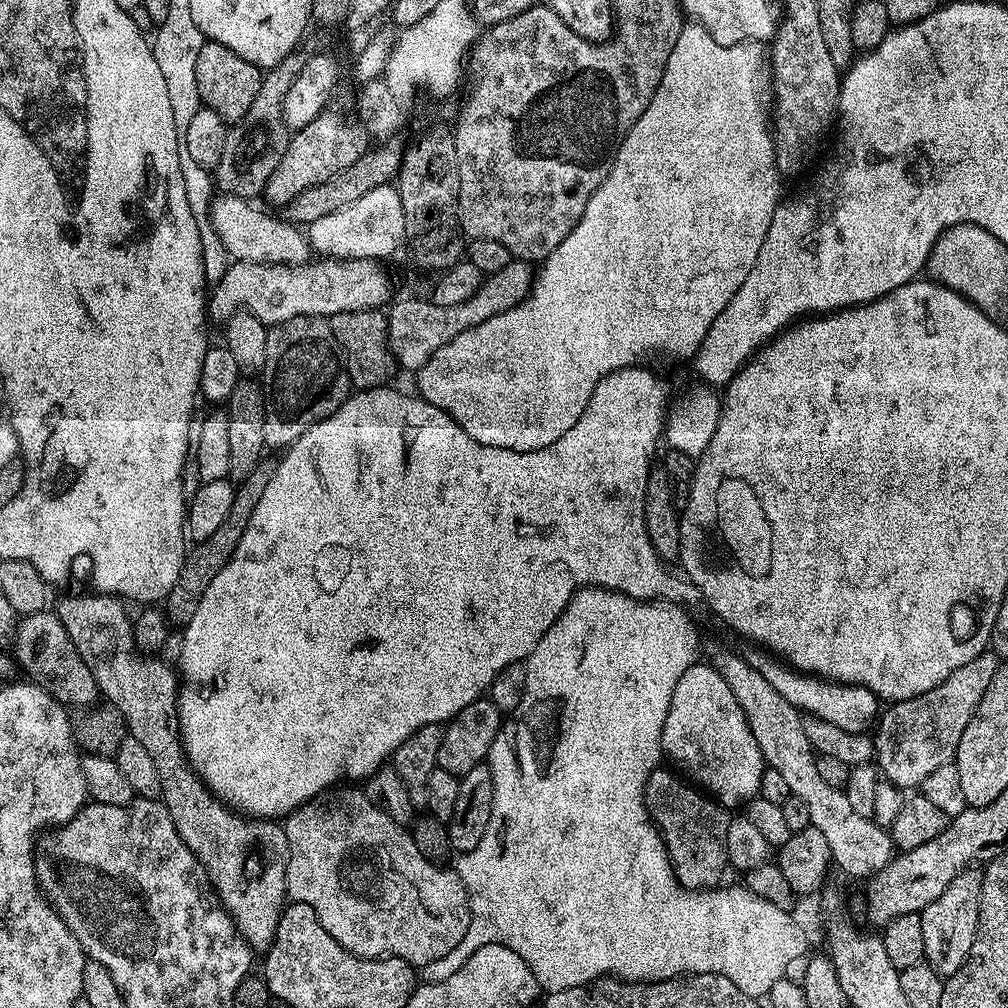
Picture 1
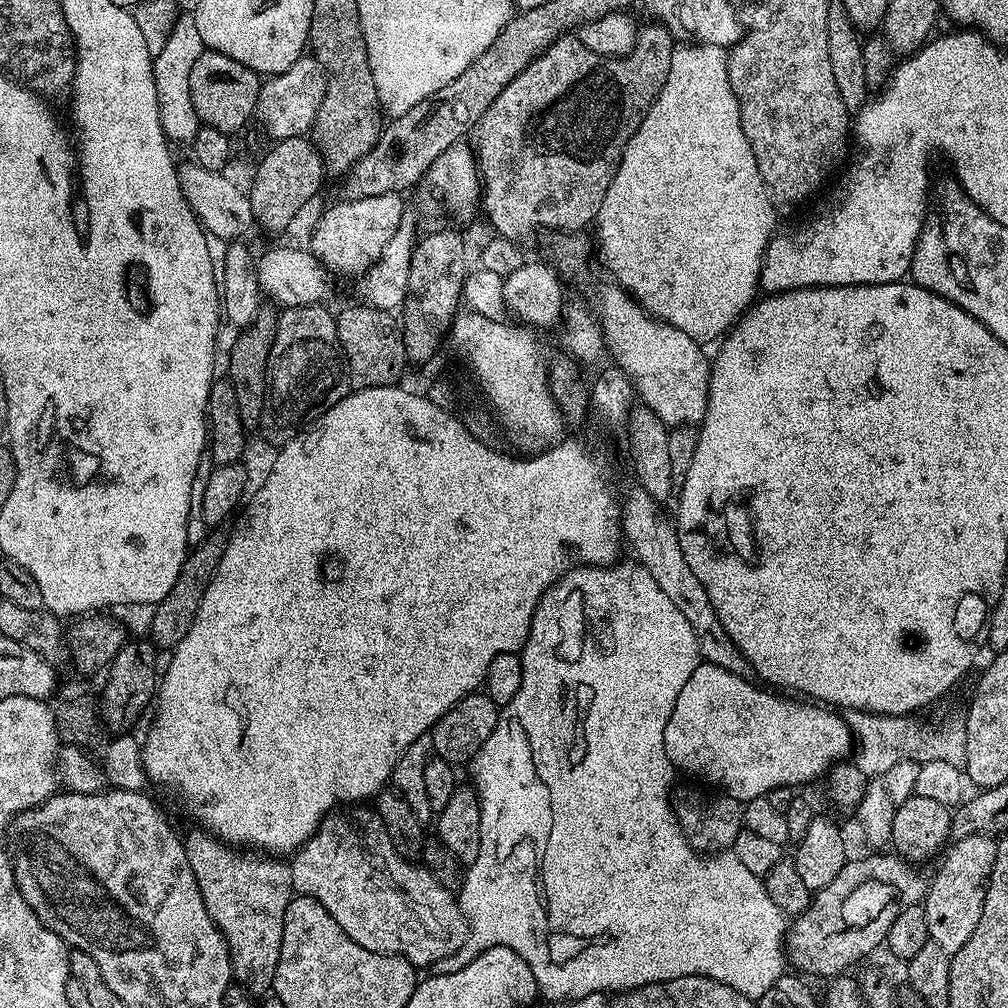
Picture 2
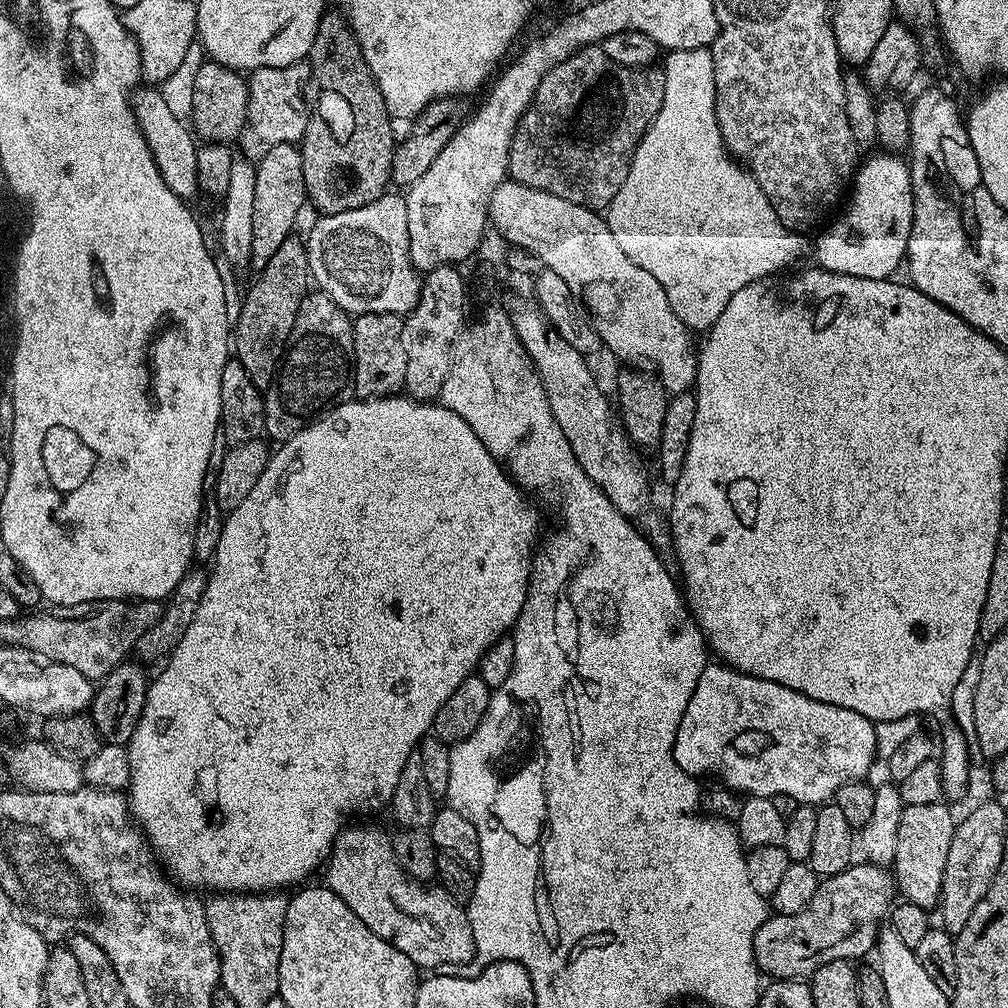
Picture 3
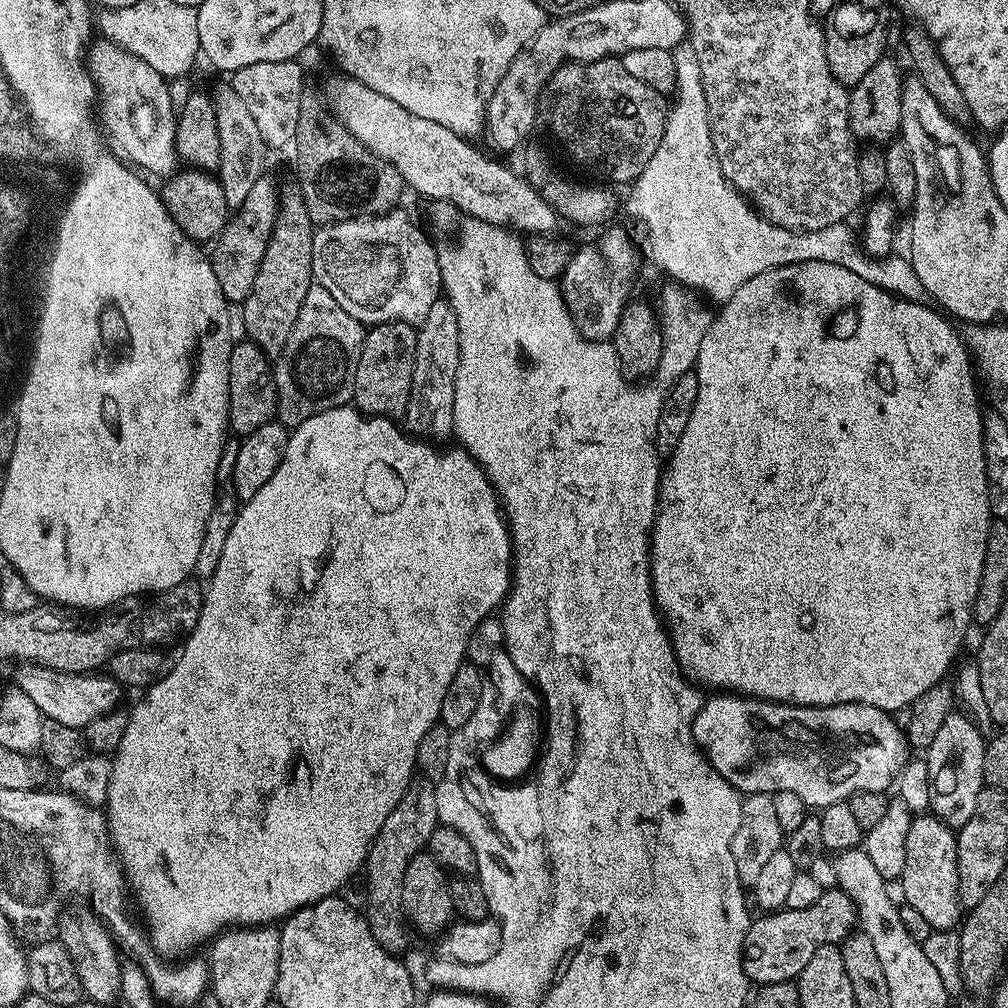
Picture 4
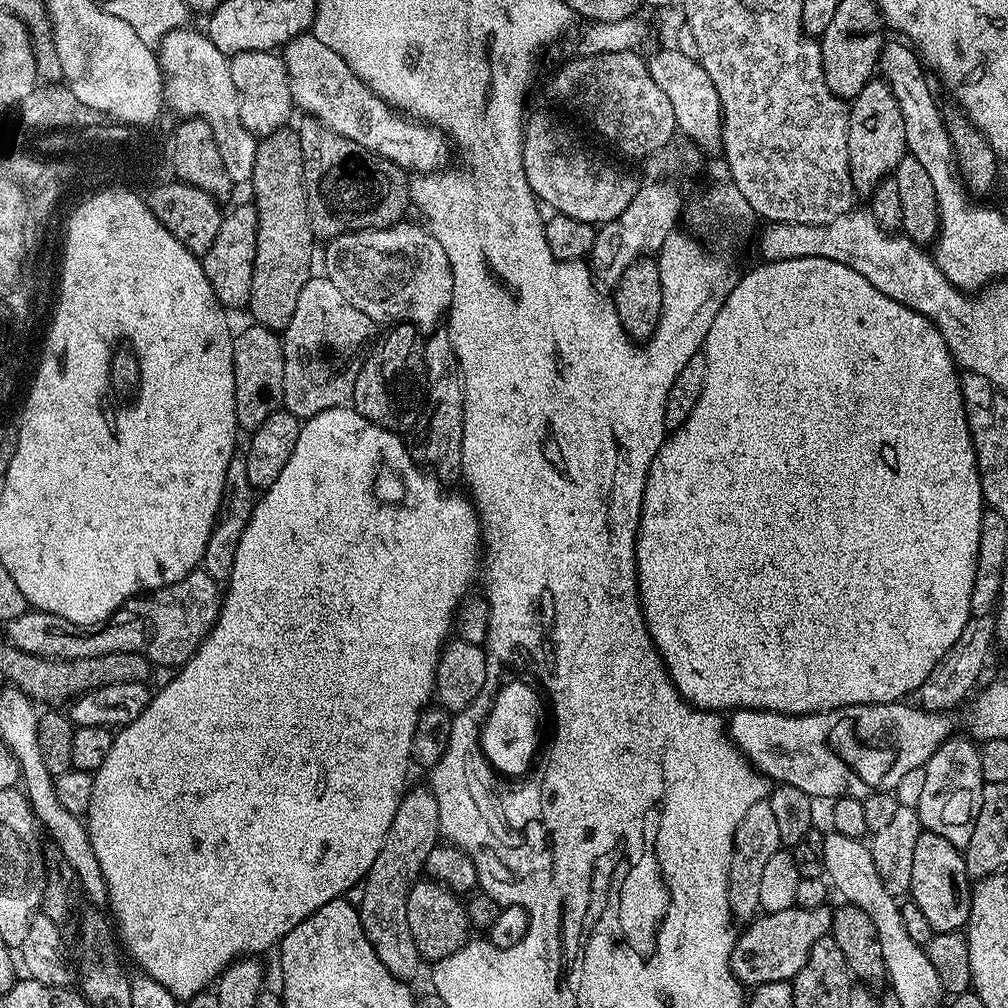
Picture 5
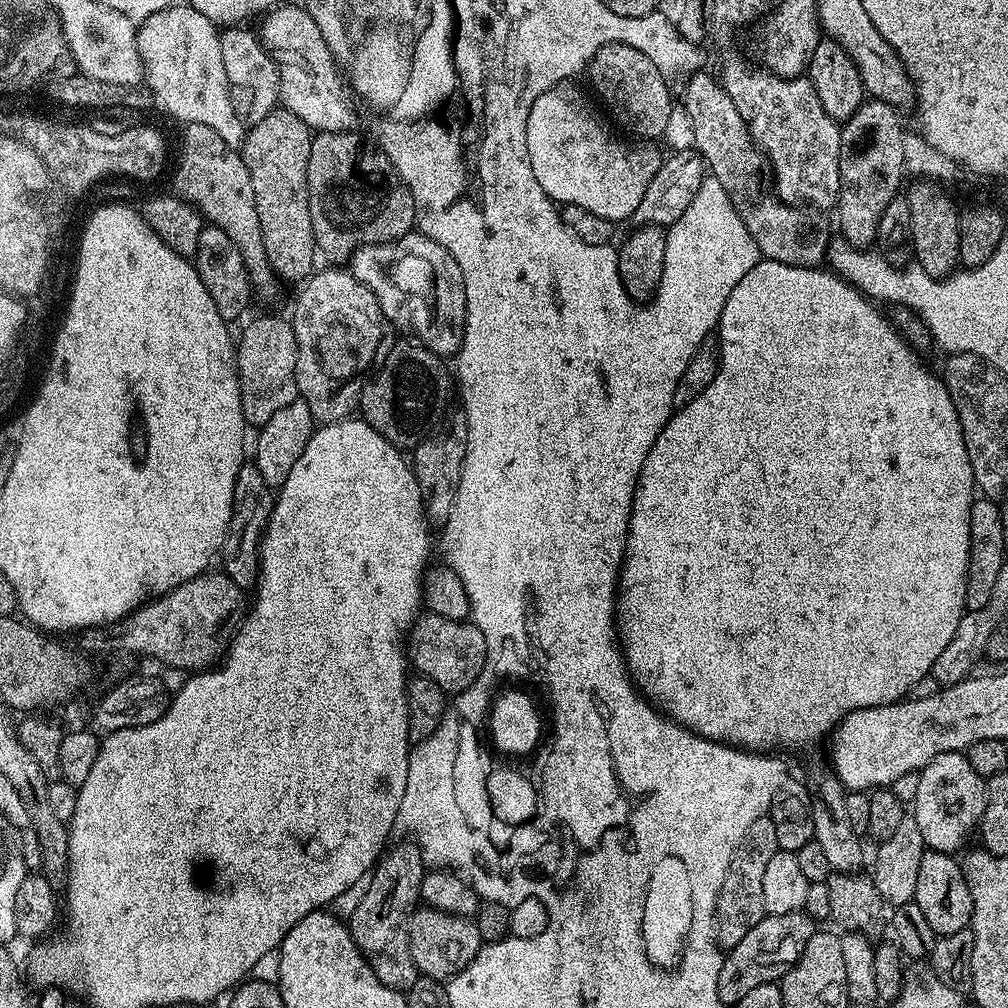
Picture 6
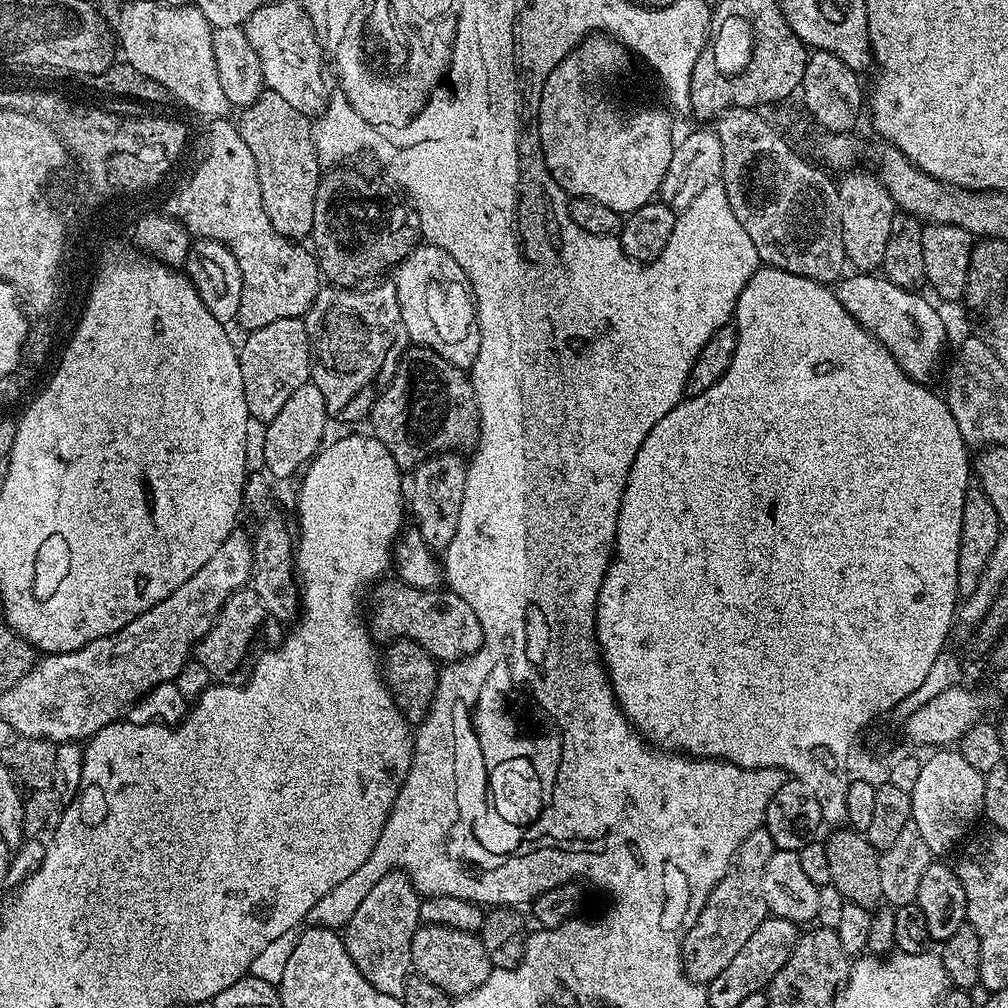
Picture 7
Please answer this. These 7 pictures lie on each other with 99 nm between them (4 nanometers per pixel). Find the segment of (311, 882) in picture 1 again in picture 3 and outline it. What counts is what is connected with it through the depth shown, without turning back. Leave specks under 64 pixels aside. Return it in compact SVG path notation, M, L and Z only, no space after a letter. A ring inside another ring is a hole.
M360 824L357 828L345 827L344 831L336 835L323 872L323 883L328 889L338 894L338 898L342 898L342 902L346 902L346 906L367 928L378 934L378 938L402 950L402 954L406 954L406 958L410 958L417 969L436 970L440 964L466 965L473 959L476 947L473 944L473 931L470 930L467 911L450 898L443 888L425 886L421 881L411 880L396 860L389 833L384 833L380 828L371 828L368 824Z

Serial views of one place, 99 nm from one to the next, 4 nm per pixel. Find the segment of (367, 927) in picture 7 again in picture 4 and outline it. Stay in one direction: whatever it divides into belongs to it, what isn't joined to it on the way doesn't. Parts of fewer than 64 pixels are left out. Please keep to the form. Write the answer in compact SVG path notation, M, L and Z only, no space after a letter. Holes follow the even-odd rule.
M423 778L413 779L406 794L402 794L401 800L398 801L398 806L394 806L394 810L390 810L390 814L372 846L372 851L368 853L366 873L368 872L370 878L370 886L366 919L376 941L390 953L403 953L403 948L408 944L407 938L404 937L405 921L402 919L400 902L402 878L406 874L408 860L414 854L427 849L430 838L439 824L436 784Z

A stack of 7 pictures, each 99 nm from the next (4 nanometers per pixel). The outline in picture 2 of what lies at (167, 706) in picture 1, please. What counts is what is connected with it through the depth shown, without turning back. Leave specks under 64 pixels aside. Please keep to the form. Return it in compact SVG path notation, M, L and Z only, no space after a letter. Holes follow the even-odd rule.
M196 826L182 839L190 870L198 878L202 902L218 927L232 955L235 983L260 998L272 992L278 958L282 954L282 930L286 906L293 898L292 865L272 854L255 854L226 844L211 832Z

